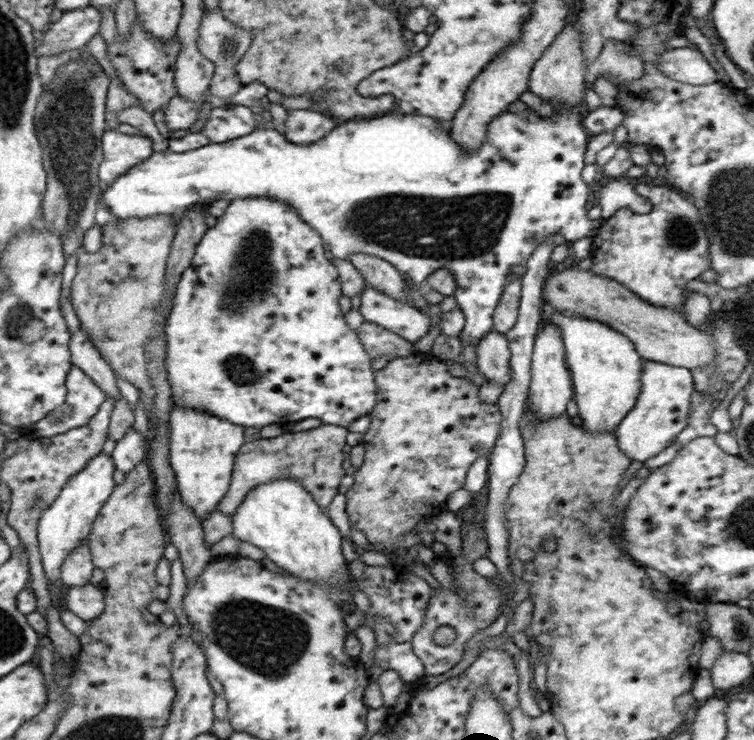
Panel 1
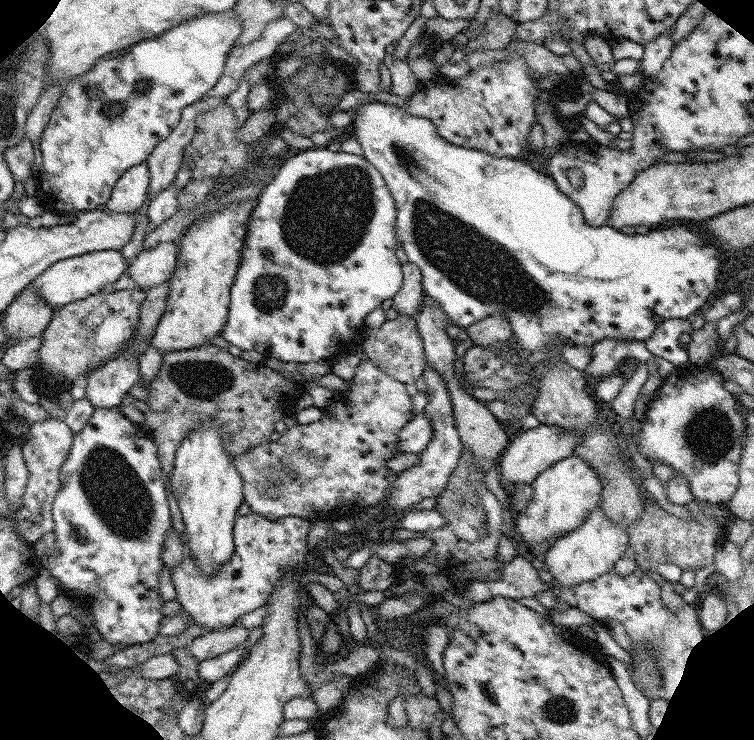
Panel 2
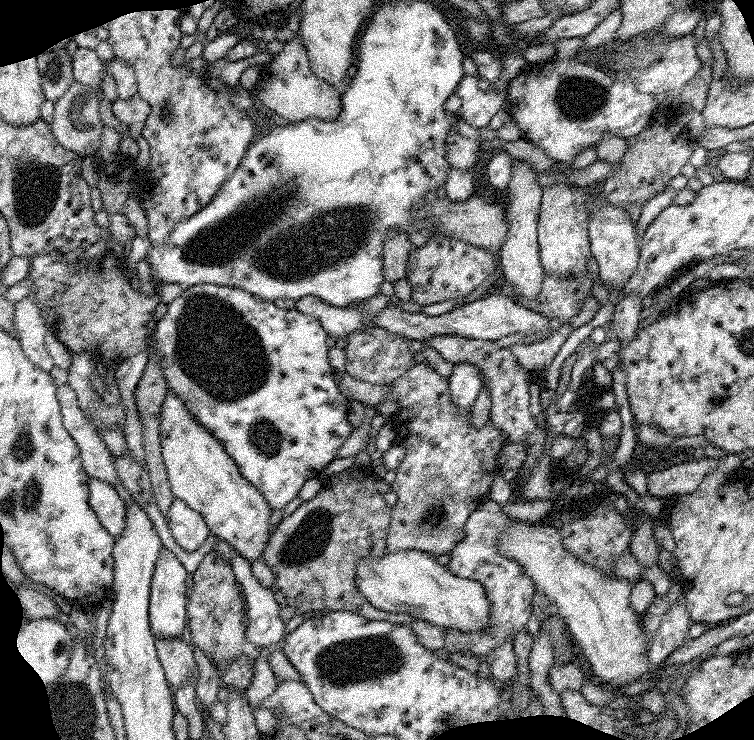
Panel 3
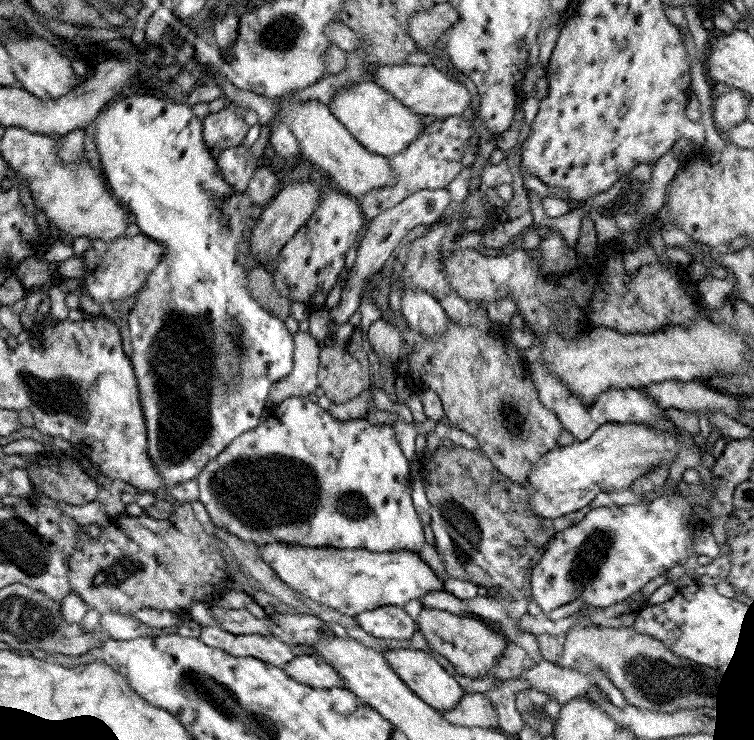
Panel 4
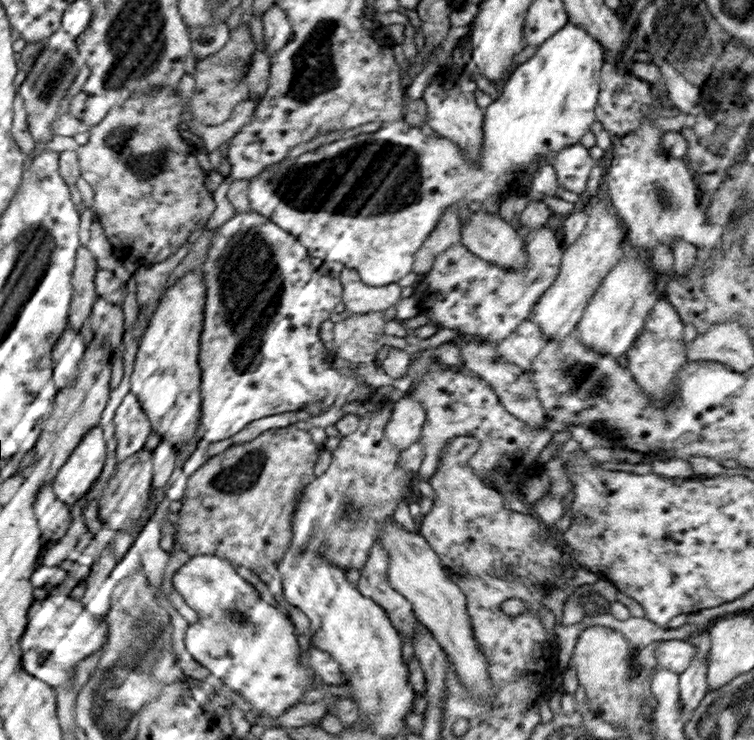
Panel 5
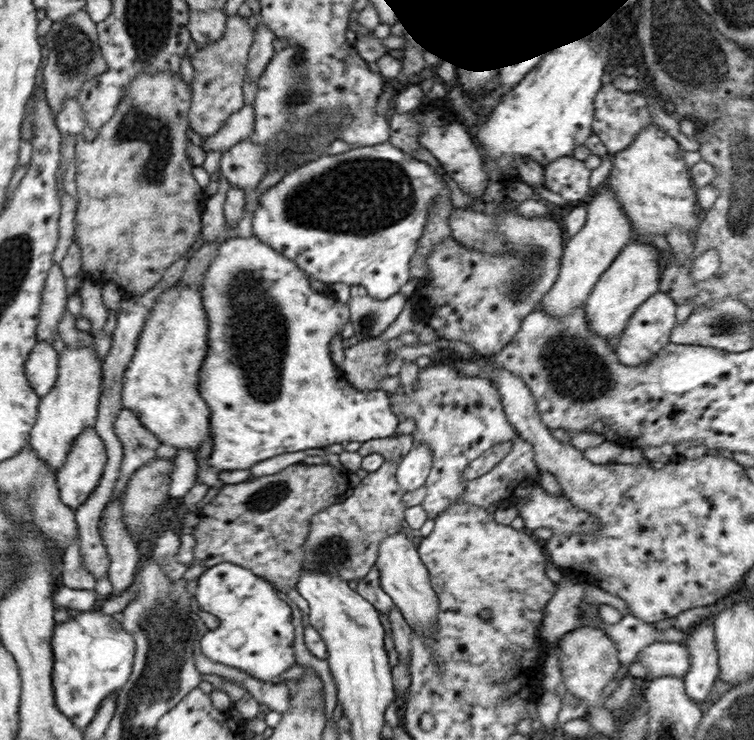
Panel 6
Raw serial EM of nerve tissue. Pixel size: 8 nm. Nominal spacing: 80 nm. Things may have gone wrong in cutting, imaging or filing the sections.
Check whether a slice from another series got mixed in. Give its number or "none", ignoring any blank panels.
none

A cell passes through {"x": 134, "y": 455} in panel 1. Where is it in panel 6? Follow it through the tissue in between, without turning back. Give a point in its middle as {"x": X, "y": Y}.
{"x": 139, "y": 443}

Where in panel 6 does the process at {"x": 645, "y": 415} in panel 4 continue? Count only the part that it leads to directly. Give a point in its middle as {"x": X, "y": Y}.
{"x": 369, "y": 587}

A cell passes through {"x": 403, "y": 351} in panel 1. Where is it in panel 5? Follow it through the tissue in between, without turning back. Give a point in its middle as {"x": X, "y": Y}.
{"x": 358, "y": 338}

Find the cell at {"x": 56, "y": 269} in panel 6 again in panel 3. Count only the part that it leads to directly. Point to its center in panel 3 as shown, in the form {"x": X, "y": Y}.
{"x": 98, "y": 460}

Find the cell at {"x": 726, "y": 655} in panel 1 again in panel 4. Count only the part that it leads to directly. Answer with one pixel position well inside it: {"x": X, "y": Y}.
{"x": 730, "y": 110}

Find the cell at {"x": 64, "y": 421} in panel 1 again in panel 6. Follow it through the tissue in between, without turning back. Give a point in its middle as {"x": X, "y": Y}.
{"x": 42, "y": 368}

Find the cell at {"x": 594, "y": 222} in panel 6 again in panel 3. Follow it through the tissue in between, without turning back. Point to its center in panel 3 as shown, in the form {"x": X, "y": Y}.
{"x": 520, "y": 256}

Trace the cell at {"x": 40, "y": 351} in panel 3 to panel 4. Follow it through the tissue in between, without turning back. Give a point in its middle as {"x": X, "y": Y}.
{"x": 124, "y": 627}

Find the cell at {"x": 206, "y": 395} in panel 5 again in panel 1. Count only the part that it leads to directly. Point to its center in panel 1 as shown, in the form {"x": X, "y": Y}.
{"x": 256, "y": 335}

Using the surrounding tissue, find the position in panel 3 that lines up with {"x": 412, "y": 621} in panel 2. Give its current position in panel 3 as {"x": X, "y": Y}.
{"x": 631, "y": 443}

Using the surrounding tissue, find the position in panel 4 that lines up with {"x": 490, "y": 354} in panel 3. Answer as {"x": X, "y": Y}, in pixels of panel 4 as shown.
{"x": 407, "y": 256}

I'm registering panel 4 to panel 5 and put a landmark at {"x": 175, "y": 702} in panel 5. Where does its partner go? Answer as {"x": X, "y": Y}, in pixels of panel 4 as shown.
{"x": 658, "y": 623}

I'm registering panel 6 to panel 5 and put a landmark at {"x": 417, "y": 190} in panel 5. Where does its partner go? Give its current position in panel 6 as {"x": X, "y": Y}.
{"x": 410, "y": 200}

